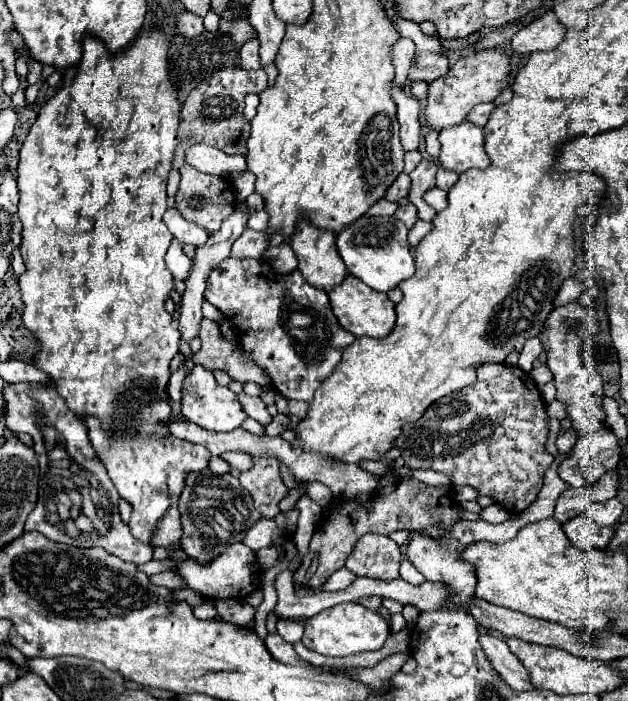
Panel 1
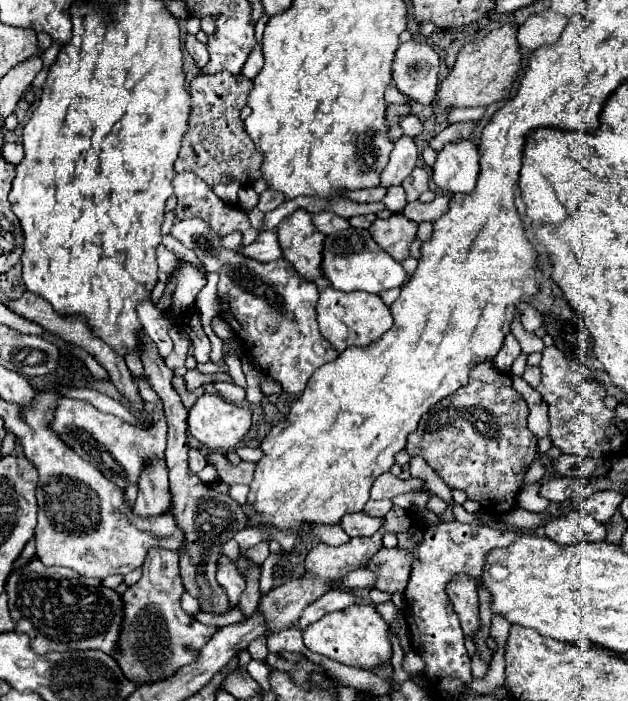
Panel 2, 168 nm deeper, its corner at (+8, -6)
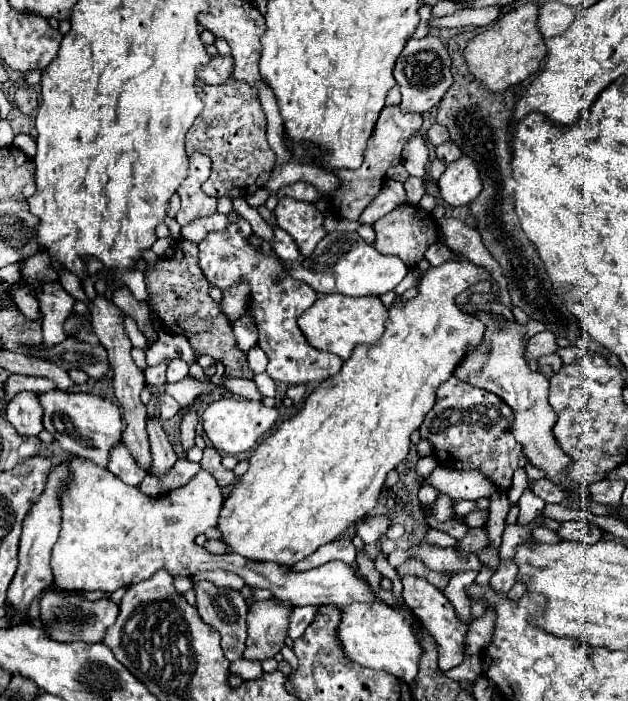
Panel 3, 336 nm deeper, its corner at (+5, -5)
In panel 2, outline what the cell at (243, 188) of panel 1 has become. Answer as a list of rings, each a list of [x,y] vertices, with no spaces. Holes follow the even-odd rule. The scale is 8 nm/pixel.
[[[240,188],[240,192],[238,192],[238,202],[240,202],[242,210],[250,212],[250,210],[256,206],[256,202],[258,202],[258,194],[256,194],[252,188]]]

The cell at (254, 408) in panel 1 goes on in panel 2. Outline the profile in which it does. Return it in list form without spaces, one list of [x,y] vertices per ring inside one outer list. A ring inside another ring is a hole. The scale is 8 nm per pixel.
[[[216,382],[216,390],[222,398],[226,398],[228,402],[234,404],[242,404],[246,400],[246,390],[236,386],[236,384],[228,384],[228,382]]]

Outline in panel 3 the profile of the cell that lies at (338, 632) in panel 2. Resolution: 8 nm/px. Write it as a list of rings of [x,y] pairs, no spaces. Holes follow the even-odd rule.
[[[383,601],[353,603],[345,607],[337,637],[345,655],[367,669],[387,671],[403,679],[405,683],[411,683],[419,671],[419,659],[423,655],[419,637],[415,635],[413,627],[405,621],[405,617],[397,609],[385,605]]]

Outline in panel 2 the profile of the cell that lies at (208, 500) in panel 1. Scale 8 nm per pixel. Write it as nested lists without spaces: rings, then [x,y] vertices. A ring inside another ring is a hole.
[[[148,338],[142,340],[140,360],[144,364],[146,376],[150,378],[150,386],[158,392],[164,416],[168,422],[168,446],[166,446],[166,466],[170,470],[170,494],[172,494],[172,516],[178,524],[178,528],[184,532],[184,544],[180,546],[180,576],[184,582],[184,588],[188,594],[198,598],[204,612],[224,612],[230,608],[228,598],[220,584],[214,578],[214,572],[218,568],[218,560],[222,556],[222,544],[226,540],[232,540],[236,532],[244,530],[248,526],[248,518],[242,512],[240,504],[232,500],[224,492],[216,492],[208,482],[200,480],[196,474],[190,474],[188,470],[188,440],[186,440],[186,416],[188,410],[180,402],[180,396],[172,388],[172,370],[164,364],[164,360],[158,356],[156,344]]]

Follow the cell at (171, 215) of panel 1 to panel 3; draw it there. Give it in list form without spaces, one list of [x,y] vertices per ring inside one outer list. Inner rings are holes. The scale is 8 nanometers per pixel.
[[[239,219],[225,231],[211,233],[205,241],[199,243],[199,267],[203,269],[207,281],[219,287],[221,291],[241,281],[251,283],[251,307],[259,327],[259,345],[269,357],[267,375],[273,381],[289,385],[309,385],[333,377],[341,369],[343,361],[331,353],[323,353],[311,347],[297,325],[299,315],[315,303],[317,293],[305,283],[287,277],[285,267],[275,257],[263,255],[261,251],[249,247],[247,245],[249,235],[251,235],[249,221]]]

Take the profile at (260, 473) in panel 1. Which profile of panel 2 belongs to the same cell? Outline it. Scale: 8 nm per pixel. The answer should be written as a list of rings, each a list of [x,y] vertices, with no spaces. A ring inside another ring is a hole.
[[[212,452],[208,456],[208,462],[214,464],[218,468],[220,480],[222,482],[230,482],[230,484],[250,484],[252,482],[252,474],[256,464],[254,462],[240,462],[240,464],[232,464],[224,454],[220,452]]]

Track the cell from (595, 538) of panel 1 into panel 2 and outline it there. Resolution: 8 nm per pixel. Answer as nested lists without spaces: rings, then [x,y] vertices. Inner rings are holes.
[[[572,510],[544,526],[544,534],[558,544],[578,544],[578,542],[602,542],[606,536],[606,526],[596,522],[584,510]]]

